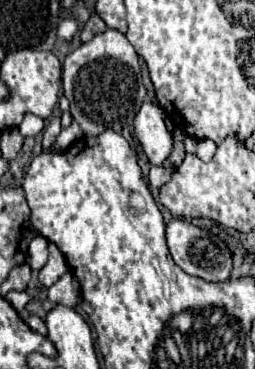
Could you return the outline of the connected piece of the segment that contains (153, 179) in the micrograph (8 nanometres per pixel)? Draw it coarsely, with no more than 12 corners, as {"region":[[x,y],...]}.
{"region":[[151,167],[149,185],[159,189],[171,179],[173,171]]}

